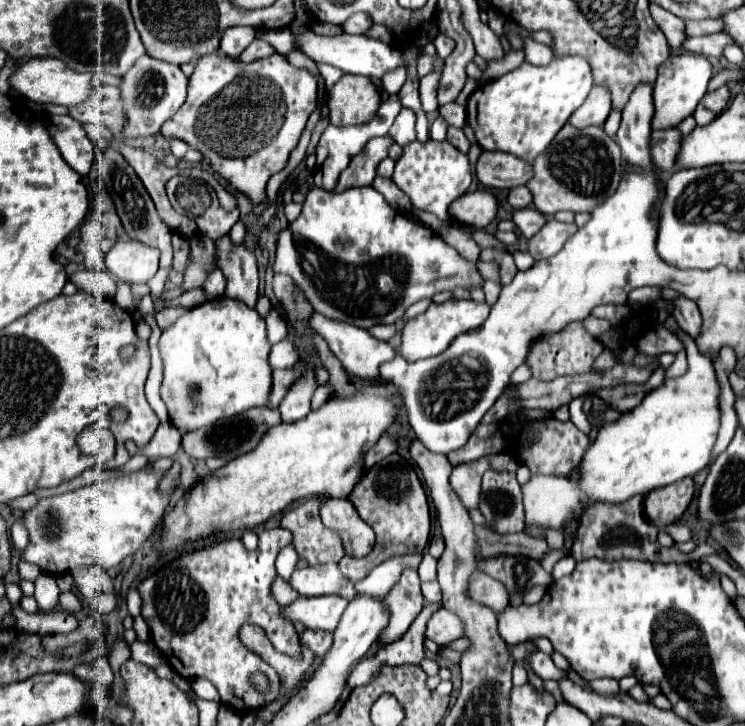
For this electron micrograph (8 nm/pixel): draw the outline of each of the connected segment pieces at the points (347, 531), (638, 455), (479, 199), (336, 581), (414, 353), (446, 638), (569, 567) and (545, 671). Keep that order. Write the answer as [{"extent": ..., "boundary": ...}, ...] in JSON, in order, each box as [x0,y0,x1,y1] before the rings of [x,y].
[{"extent":[322,499,374,557],"boundary":[[[328,499],[322,505],[322,521],[342,539],[344,551],[350,557],[366,557],[374,547],[374,531],[360,519],[348,499]]]},{"extent":[522,337,720,539],"boundary":[[[688,337],[684,349],[688,353],[686,375],[676,379],[664,379],[664,383],[658,389],[652,389],[636,409],[624,413],[618,421],[604,425],[596,435],[594,443],[584,453],[580,465],[576,467],[580,471],[578,479],[572,479],[570,475],[532,475],[530,481],[522,485],[524,511],[526,511],[524,533],[528,533],[534,539],[546,539],[548,529],[558,529],[558,531],[562,529],[564,537],[576,539],[582,513],[594,507],[596,503],[618,505],[634,495],[648,495],[650,491],[676,483],[678,479],[694,477],[702,467],[706,467],[720,427],[720,409],[718,409],[720,389],[712,361],[698,353],[692,337]]]},{"extent":[448,189,498,229],"boundary":[[[482,189],[460,195],[460,199],[452,203],[448,213],[452,219],[458,219],[458,223],[462,223],[464,227],[484,229],[494,221],[496,209],[498,209],[496,197],[490,191]]]},{"extent":[290,563,358,601],"boundary":[[[336,563],[296,569],[290,577],[290,587],[306,597],[340,595],[340,597],[352,601],[358,595],[354,585],[348,579],[344,579],[344,575],[340,573]]]},{"extent":[398,299,490,361],"boundary":[[[452,299],[452,301],[446,301],[446,303],[432,303],[432,307],[426,313],[416,315],[414,319],[408,319],[404,323],[398,353],[406,361],[418,361],[418,359],[440,355],[452,343],[454,337],[458,337],[464,331],[472,331],[472,329],[480,327],[486,321],[488,313],[490,313],[488,303],[458,301],[458,299]]]},{"extent":[424,609,462,647],"boundary":[[[438,609],[428,625],[426,625],[426,631],[424,631],[424,637],[426,639],[432,639],[434,643],[438,643],[440,647],[462,637],[462,627],[460,627],[460,619],[456,619],[456,615],[452,615],[450,611],[444,611],[444,609]]]},{"extent":[552,555,576,581],"boundary":[[[572,555],[562,557],[562,559],[554,565],[554,571],[552,571],[554,581],[558,581],[558,579],[560,579],[560,577],[564,577],[564,575],[570,575],[570,573],[574,571],[574,567],[576,567],[576,561],[572,559]]]},{"extent":[526,651,568,681],"boundary":[[[536,651],[532,657],[526,659],[532,669],[536,671],[536,675],[540,679],[554,679],[554,681],[562,681],[562,679],[568,679],[567,674],[562,669],[558,669],[554,663],[552,663],[552,657],[542,653],[542,651]]]}]

